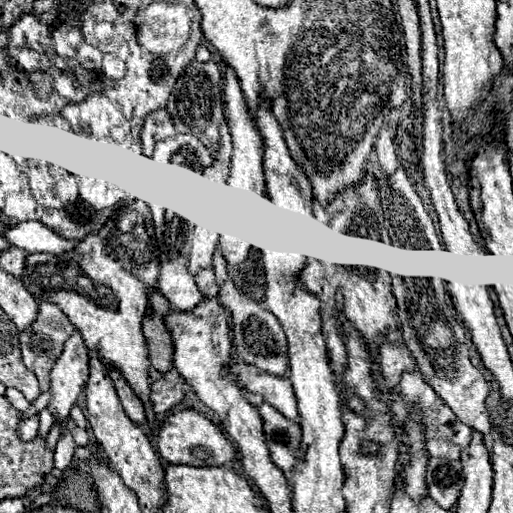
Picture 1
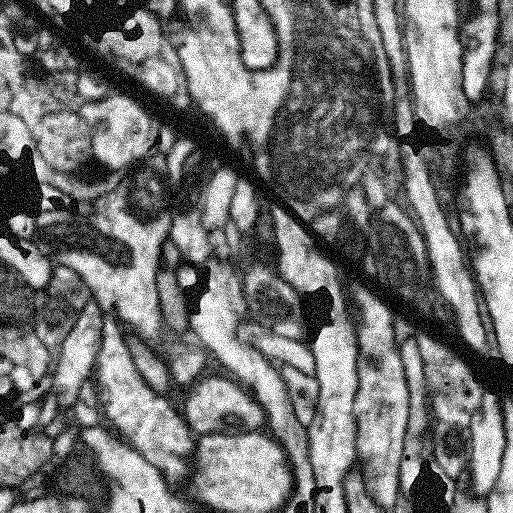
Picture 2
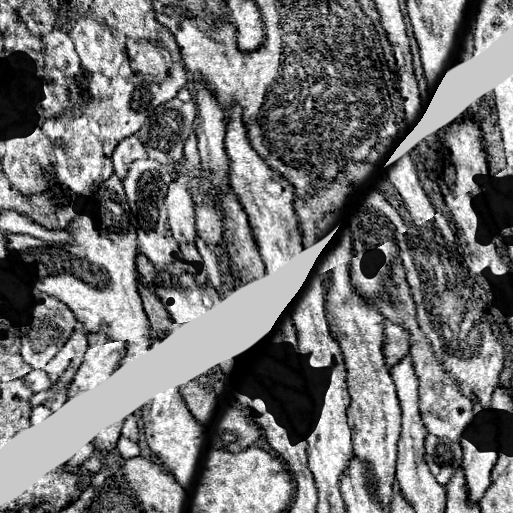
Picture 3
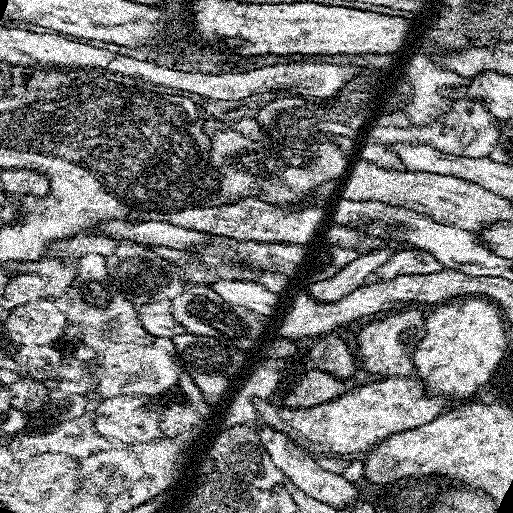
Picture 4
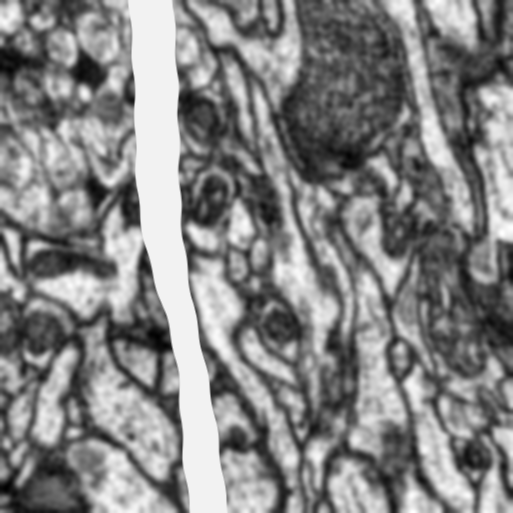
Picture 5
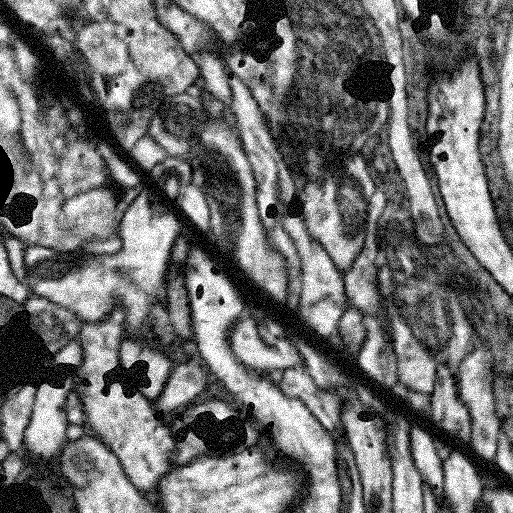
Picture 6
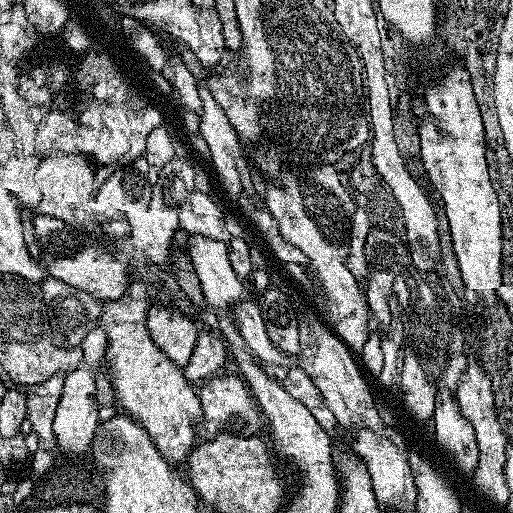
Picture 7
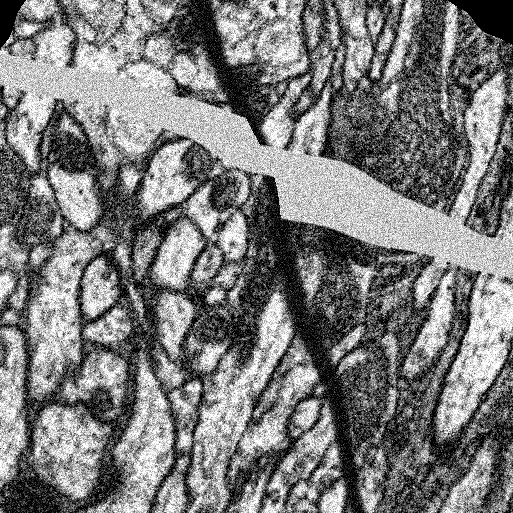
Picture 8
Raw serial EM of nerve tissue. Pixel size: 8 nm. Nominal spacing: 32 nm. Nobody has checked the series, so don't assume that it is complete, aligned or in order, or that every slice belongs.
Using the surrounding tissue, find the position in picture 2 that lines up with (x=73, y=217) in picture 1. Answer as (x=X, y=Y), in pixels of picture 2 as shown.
(x=85, y=177)

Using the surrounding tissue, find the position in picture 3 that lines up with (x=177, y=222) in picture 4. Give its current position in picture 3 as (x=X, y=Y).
(x=227, y=135)

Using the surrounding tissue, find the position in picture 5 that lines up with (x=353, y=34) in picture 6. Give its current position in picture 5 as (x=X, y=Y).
(x=364, y=35)

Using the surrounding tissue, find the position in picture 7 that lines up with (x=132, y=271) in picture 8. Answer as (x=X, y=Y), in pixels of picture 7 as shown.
(x=189, y=298)

